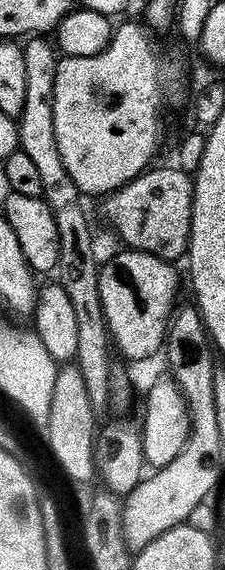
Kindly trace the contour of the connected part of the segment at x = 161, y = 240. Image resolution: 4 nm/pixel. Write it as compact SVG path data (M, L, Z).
M178 165L148 168L120 190L112 190L102 199L103 214L123 237L124 247L149 252L158 258L176 260L188 253L191 240L191 205L195 199L192 175Z

